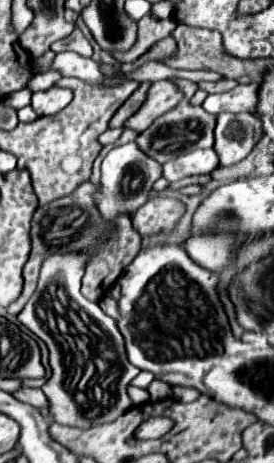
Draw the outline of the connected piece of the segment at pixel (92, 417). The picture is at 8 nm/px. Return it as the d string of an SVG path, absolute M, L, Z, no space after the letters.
M88 252L48 256L42 262L36 292L18 314L18 320L44 340L50 352L52 376L42 390L48 398L52 420L76 428L108 424L130 410L134 404L128 396L128 386L138 376L138 368L126 358L124 338L116 320L80 294L80 280L88 262Z

